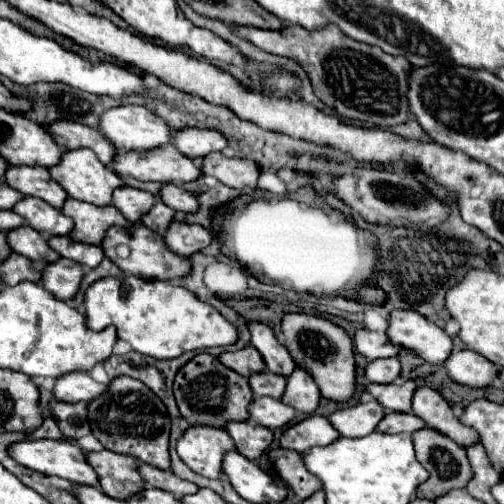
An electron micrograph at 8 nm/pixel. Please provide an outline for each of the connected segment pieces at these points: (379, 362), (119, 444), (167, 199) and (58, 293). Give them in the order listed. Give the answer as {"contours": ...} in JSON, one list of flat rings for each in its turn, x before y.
{"contours":[[[377,358,367,364,365,376,369,382,377,384,391,384,401,372,401,364,397,358]],[[117,376,109,382,107,392,97,396,87,406,93,436,111,452,133,456,139,462,169,470,169,428,171,420,165,404,143,382]],[[167,182,163,184,163,188,159,190,159,198,173,210,181,210,181,212,195,212,197,210,197,200,193,194,189,194,187,190,183,190,181,186]],[[59,258,57,262,45,264,41,284,47,288,55,298,59,300,71,300,79,288,79,282,83,278,83,270,77,262]]]}

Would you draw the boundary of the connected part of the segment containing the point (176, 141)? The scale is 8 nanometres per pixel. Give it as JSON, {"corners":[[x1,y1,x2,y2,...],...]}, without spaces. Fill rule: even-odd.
{"corners":[[183,126,171,134,173,146,191,158,203,158,211,152,221,152,227,146,227,140,221,132,209,128,191,128]]}

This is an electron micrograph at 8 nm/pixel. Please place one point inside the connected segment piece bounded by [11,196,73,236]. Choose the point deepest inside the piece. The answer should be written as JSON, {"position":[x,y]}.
{"position":[38,214]}

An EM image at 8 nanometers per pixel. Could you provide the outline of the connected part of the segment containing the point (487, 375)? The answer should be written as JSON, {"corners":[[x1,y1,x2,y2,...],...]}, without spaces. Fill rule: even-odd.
{"corners":[[465,348,465,350,453,350,453,354,445,362,445,370,449,378,455,382,481,388,489,386,497,378,499,368,491,364,487,358,479,356,477,352]]}

